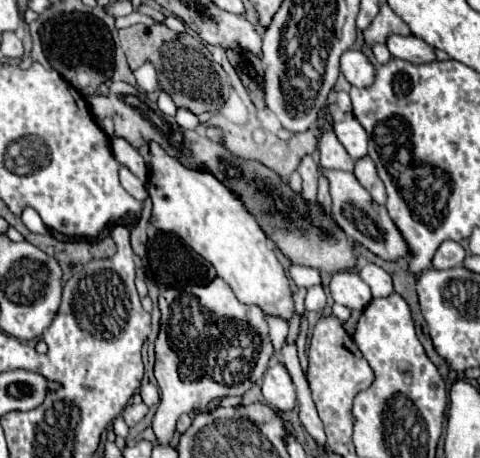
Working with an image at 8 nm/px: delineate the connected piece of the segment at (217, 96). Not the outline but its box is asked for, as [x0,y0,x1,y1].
[119,23,225,115]

